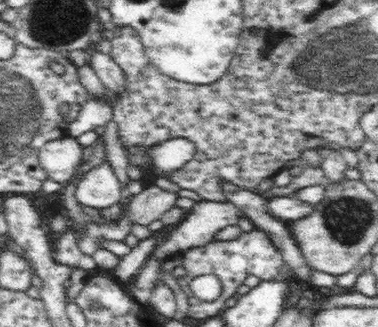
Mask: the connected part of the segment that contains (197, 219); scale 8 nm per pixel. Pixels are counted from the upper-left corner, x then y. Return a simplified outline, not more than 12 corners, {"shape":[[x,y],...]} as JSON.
{"shape":[[199,199],[153,249],[165,261],[215,240],[243,215],[231,202]]}

